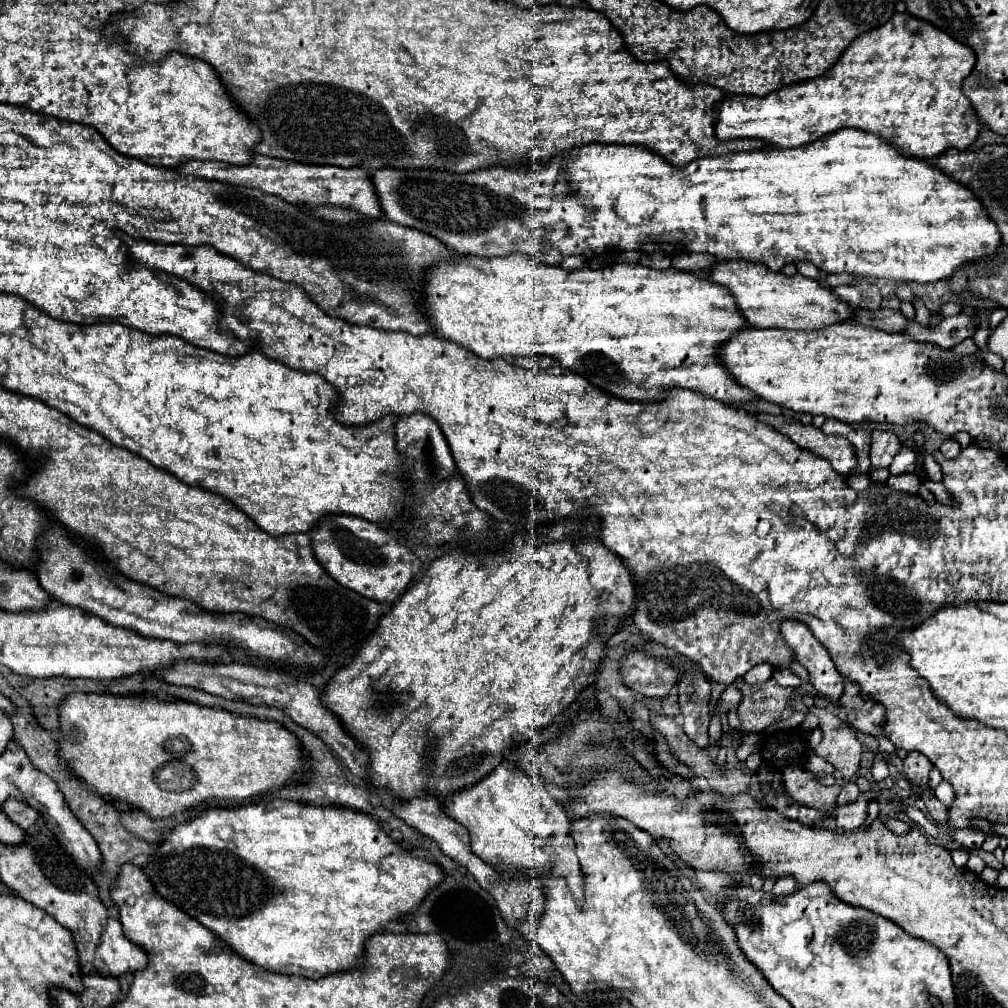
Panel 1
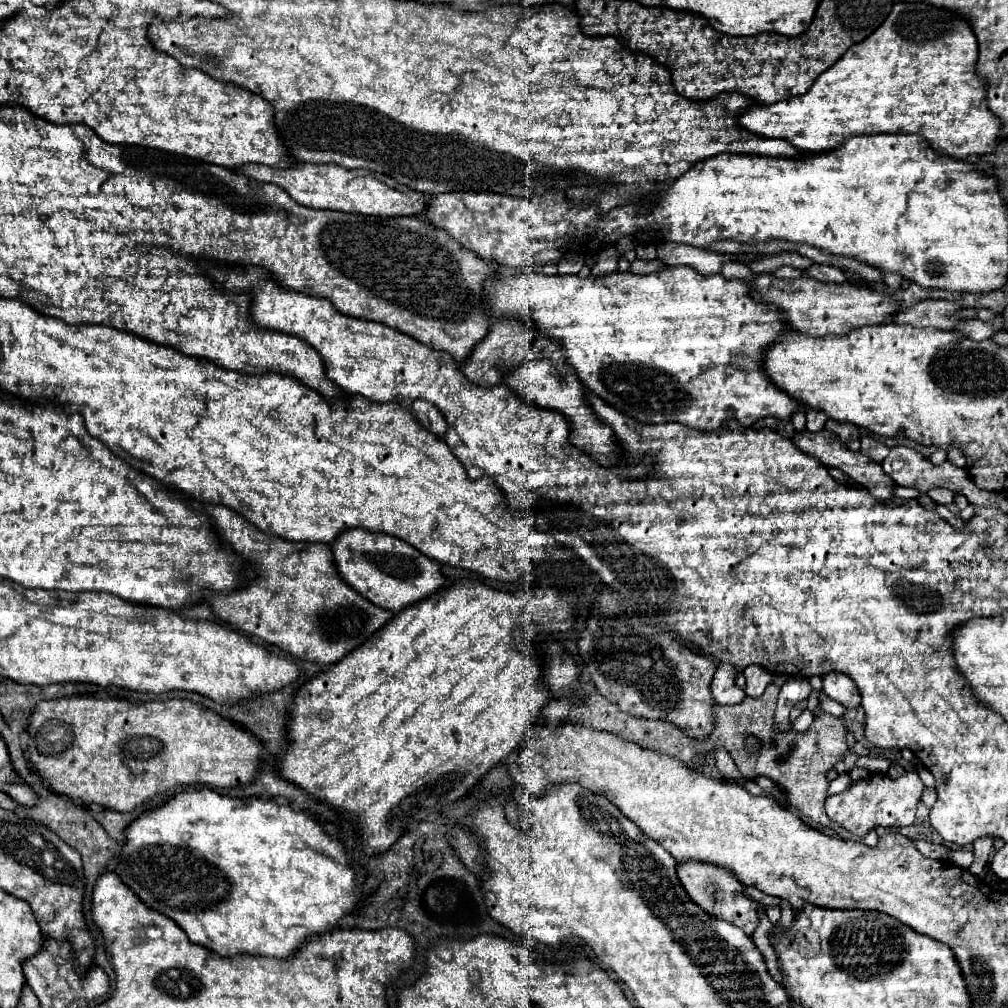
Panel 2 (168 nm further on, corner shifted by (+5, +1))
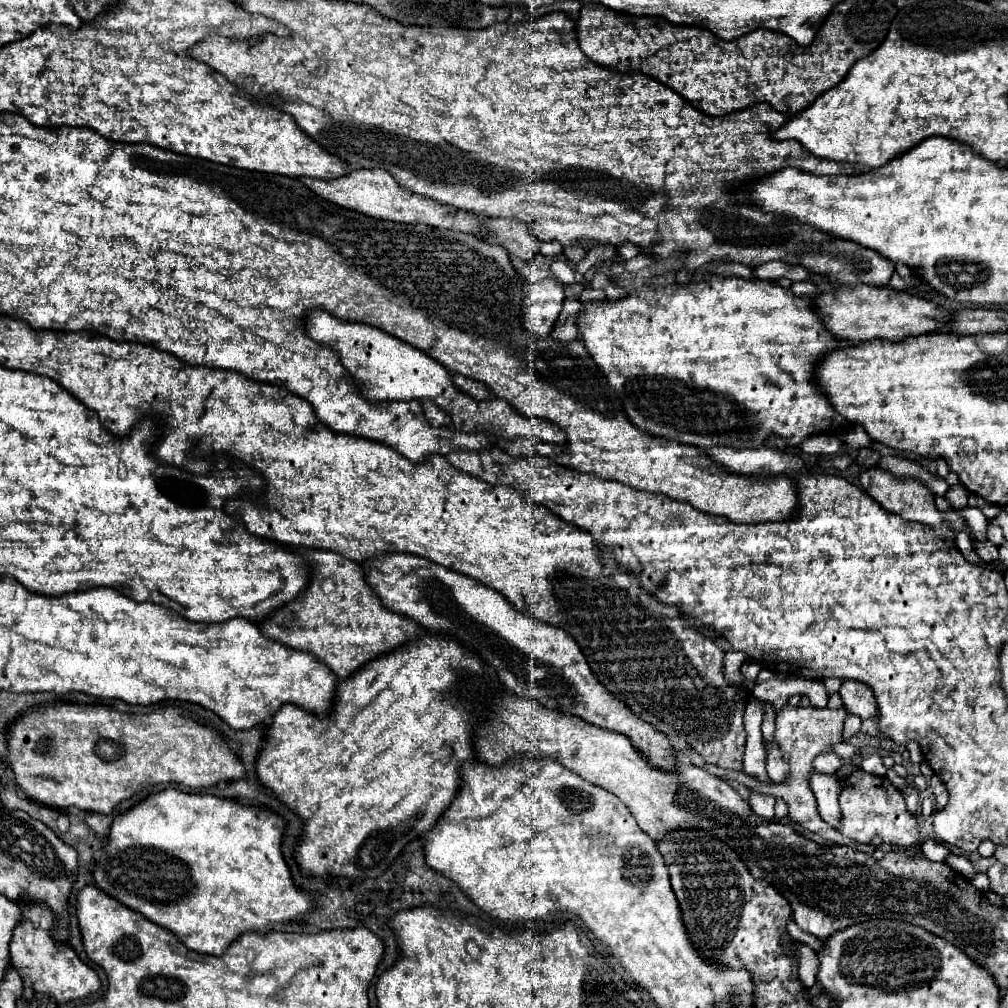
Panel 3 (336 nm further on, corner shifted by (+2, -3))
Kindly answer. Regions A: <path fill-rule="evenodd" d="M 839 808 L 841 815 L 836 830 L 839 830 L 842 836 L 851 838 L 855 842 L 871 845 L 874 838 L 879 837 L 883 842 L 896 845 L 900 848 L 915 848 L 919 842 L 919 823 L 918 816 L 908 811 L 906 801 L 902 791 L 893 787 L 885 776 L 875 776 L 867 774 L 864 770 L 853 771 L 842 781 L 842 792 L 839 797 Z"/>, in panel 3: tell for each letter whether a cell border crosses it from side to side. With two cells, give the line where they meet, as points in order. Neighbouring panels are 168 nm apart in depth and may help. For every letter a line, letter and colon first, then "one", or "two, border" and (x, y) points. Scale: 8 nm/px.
A: one

